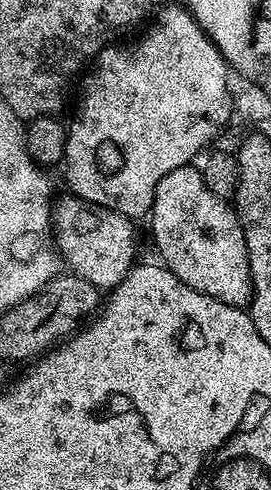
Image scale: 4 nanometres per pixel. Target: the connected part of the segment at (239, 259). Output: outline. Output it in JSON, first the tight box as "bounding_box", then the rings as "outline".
{"bounding_box":[148,164,254,307],"outline":[[[193,164],[176,167],[176,171],[168,171],[160,183],[156,183],[154,207],[148,214],[150,229],[154,232],[154,245],[162,256],[161,264],[175,273],[188,287],[208,295],[212,299],[220,299],[220,303],[246,307],[254,296],[254,284],[250,278],[250,264],[242,225],[238,222],[238,214],[223,198],[212,195]]]}

